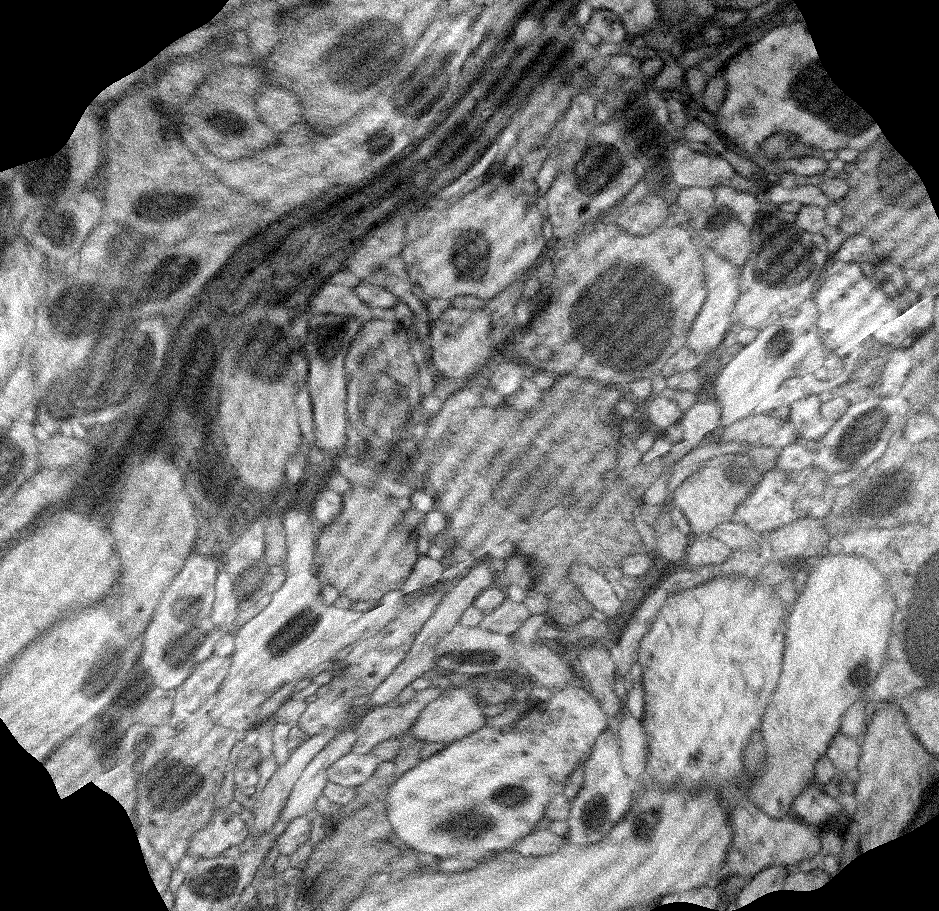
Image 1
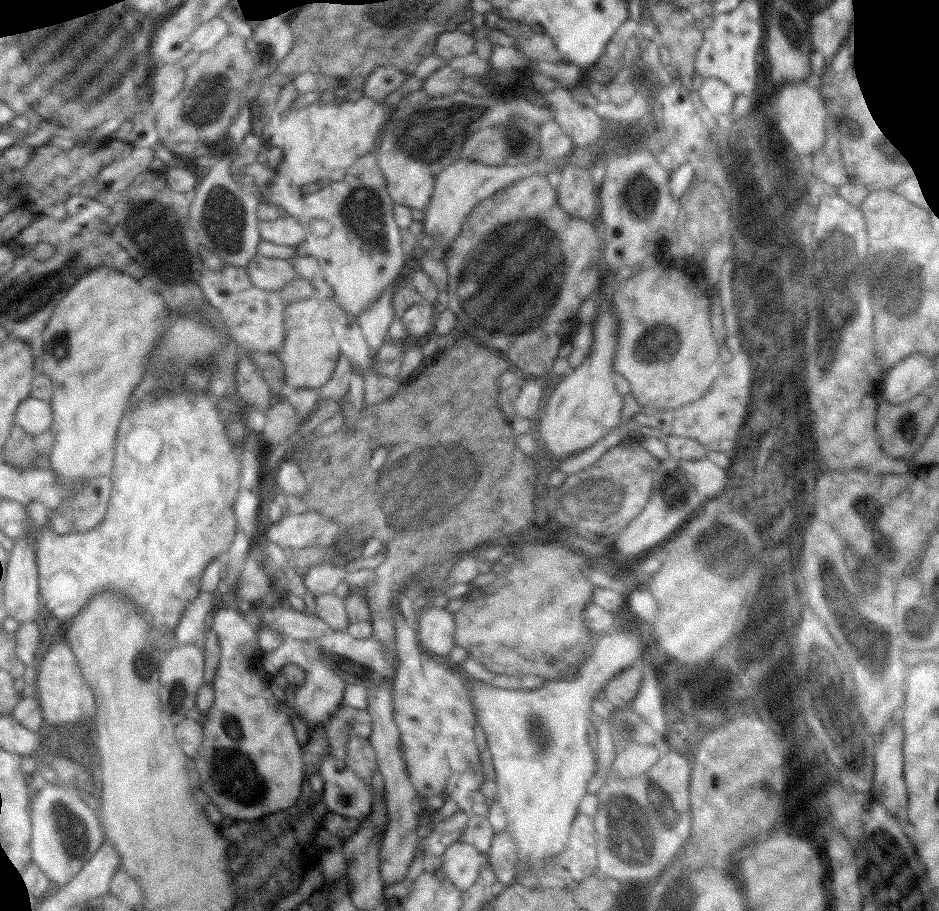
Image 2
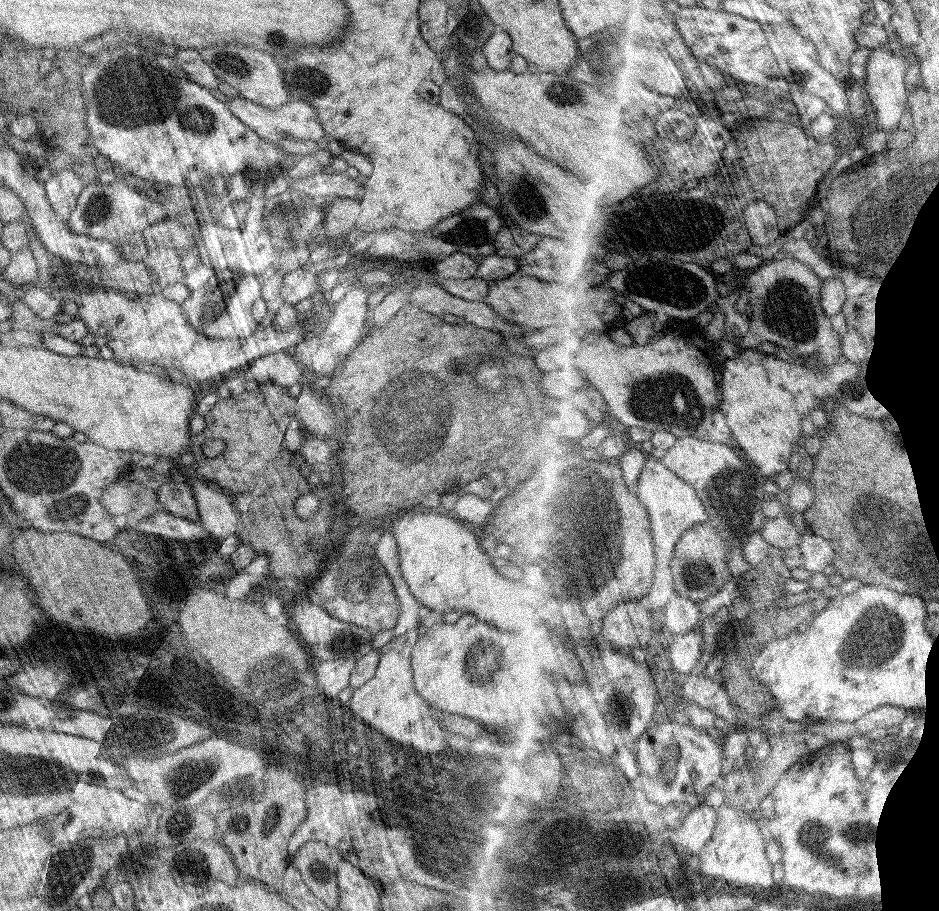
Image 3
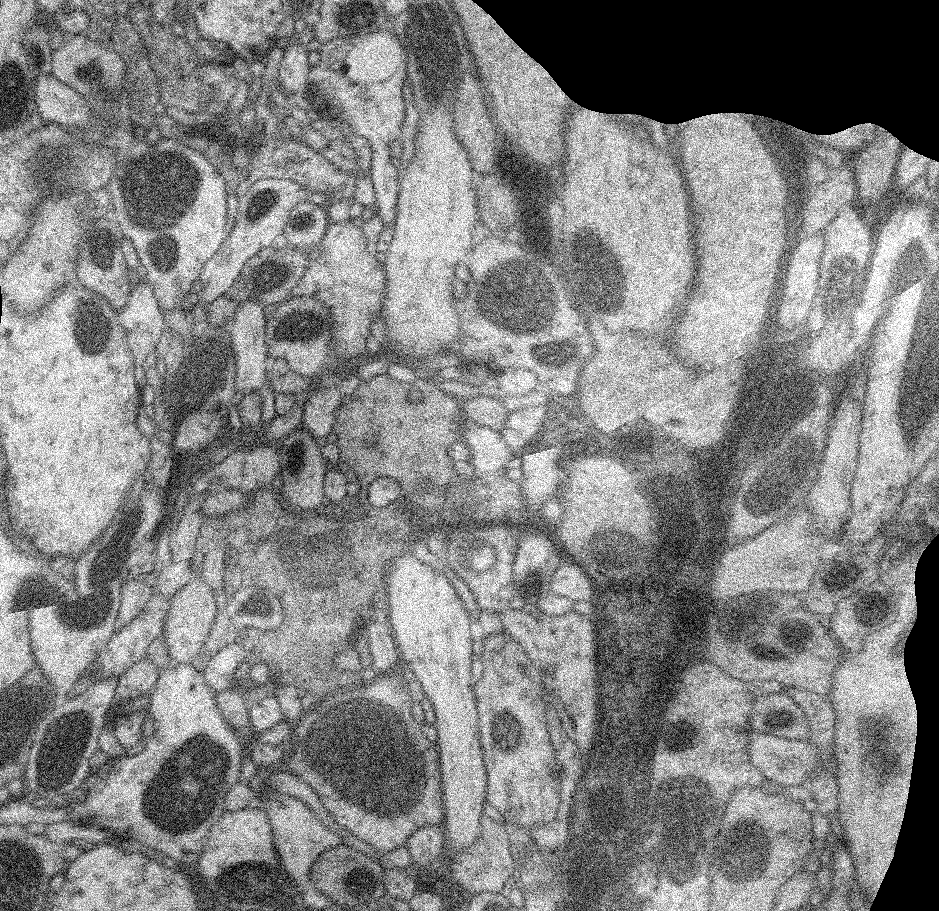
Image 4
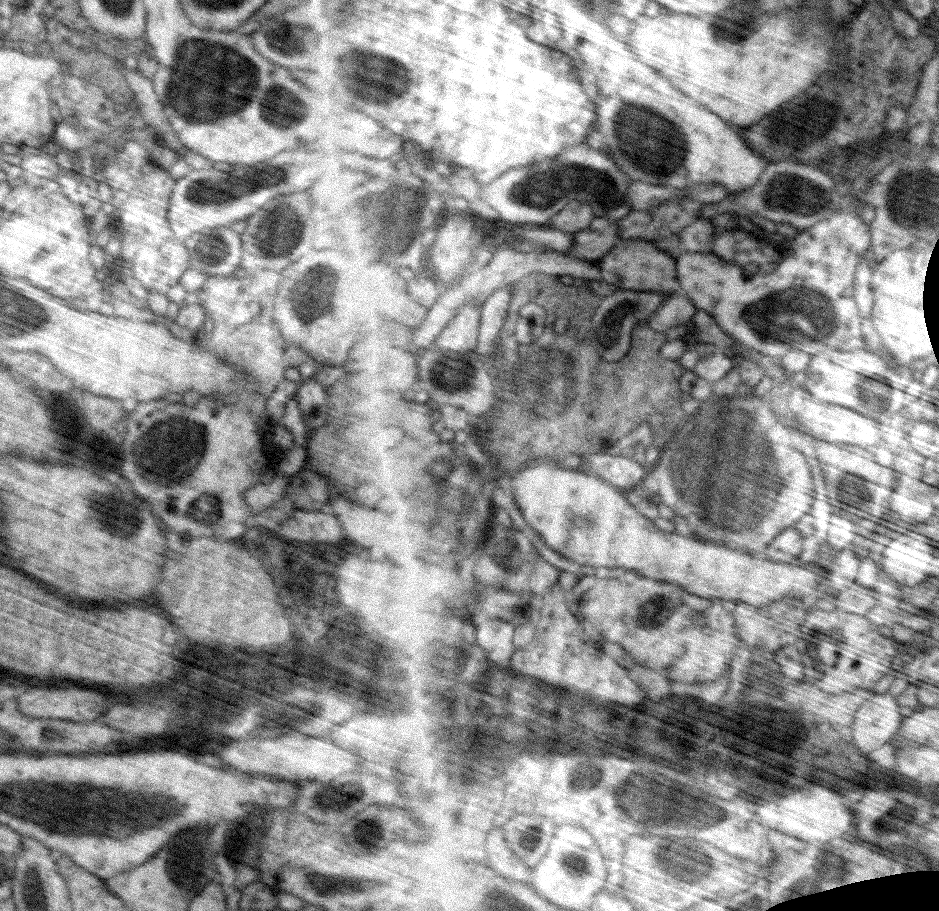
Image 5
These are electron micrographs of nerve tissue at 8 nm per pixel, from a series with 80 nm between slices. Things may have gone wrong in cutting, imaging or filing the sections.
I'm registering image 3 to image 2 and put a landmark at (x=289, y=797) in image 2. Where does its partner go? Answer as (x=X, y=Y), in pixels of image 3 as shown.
(x=105, y=147)

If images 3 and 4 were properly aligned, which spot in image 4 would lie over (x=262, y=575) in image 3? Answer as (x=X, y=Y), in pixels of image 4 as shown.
(x=517, y=480)

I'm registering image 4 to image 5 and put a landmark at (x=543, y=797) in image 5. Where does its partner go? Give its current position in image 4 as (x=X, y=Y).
(x=730, y=713)

